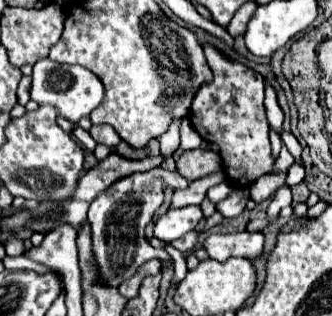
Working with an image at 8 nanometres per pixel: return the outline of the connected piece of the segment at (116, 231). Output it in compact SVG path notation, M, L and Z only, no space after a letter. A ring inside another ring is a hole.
M157 167L145 173L133 173L117 181L117 185L109 187L101 193L89 209L89 225L91 225L91 241L93 241L93 263L97 265L97 275L103 285L119 287L123 281L131 279L137 269L151 261L163 259L163 253L153 249L145 239L145 225L151 223L153 213L163 203L163 173L165 169Z

